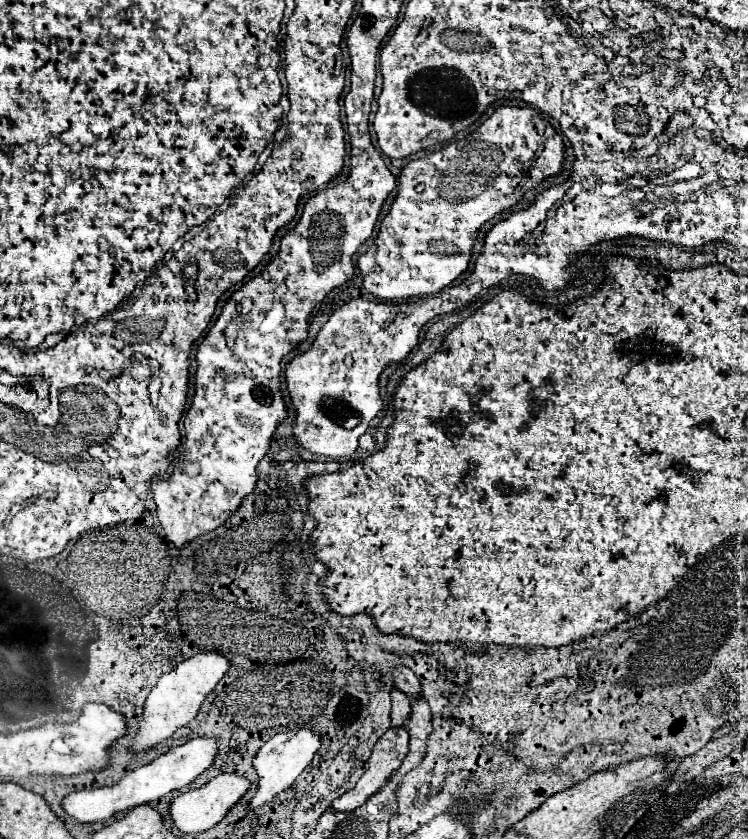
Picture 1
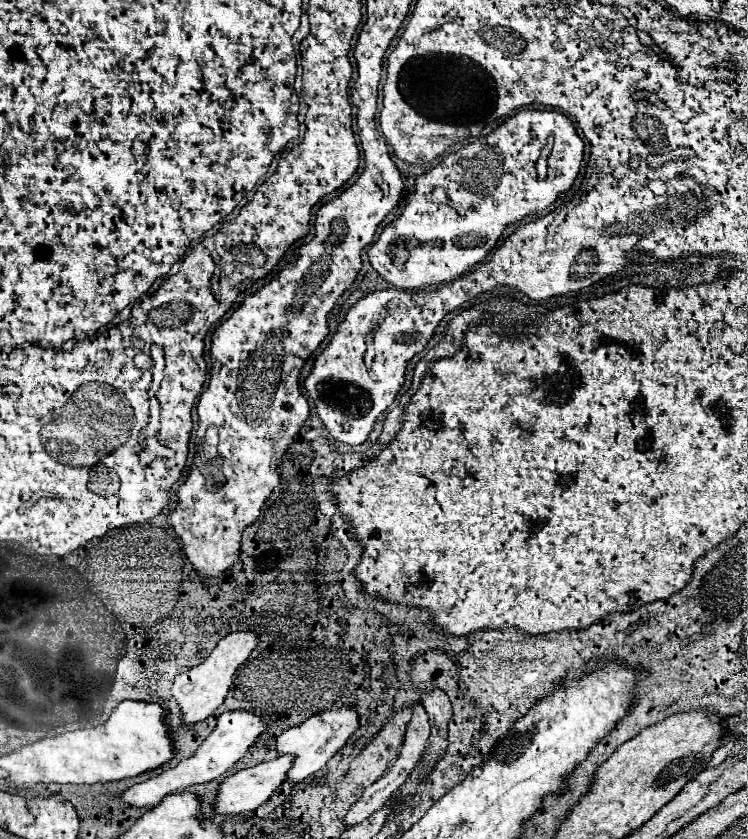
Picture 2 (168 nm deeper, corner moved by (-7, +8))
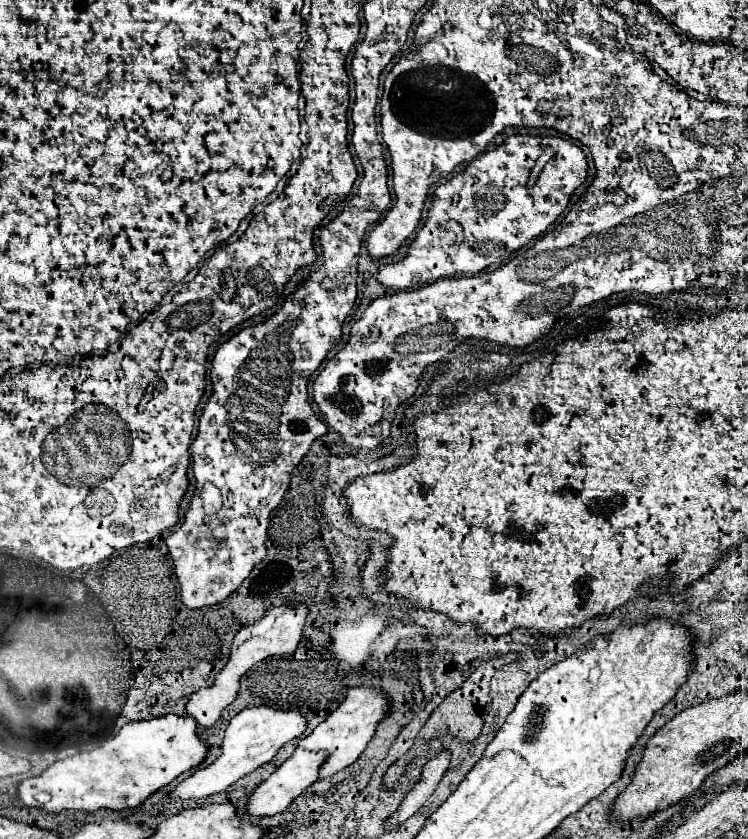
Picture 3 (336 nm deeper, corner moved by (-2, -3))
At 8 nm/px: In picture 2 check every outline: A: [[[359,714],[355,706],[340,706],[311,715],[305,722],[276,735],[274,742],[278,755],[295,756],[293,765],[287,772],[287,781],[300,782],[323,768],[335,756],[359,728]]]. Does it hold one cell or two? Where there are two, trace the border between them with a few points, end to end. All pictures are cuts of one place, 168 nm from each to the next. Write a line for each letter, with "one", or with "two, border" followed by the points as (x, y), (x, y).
A: one

